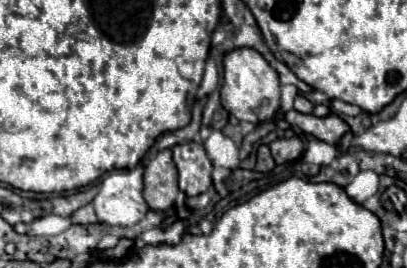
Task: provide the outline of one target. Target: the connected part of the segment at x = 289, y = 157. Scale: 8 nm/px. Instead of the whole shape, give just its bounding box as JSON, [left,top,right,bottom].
[269,137,303,163]

